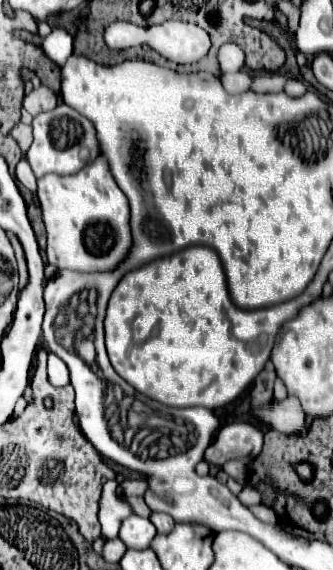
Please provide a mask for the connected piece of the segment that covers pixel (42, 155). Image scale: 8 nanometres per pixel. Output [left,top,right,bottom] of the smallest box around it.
[26,103,100,179]

